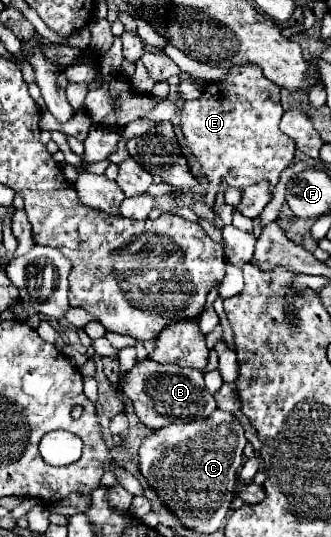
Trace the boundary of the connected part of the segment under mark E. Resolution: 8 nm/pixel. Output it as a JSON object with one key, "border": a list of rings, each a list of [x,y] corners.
{"border":[[[254,63],[232,65],[228,69],[226,79],[210,81],[204,87],[200,99],[182,103],[180,127],[182,127],[184,139],[186,139],[188,153],[192,157],[196,157],[196,161],[200,163],[202,175],[206,175],[206,179],[208,179],[206,205],[212,205],[222,183],[237,189],[244,189],[248,185],[266,181],[270,185],[270,195],[274,193],[274,187],[280,181],[280,173],[292,163],[294,149],[296,149],[294,141],[278,129],[282,113],[284,113],[284,109],[280,105],[280,87],[272,85],[272,81],[268,81],[264,77],[260,65],[254,65]]]}

